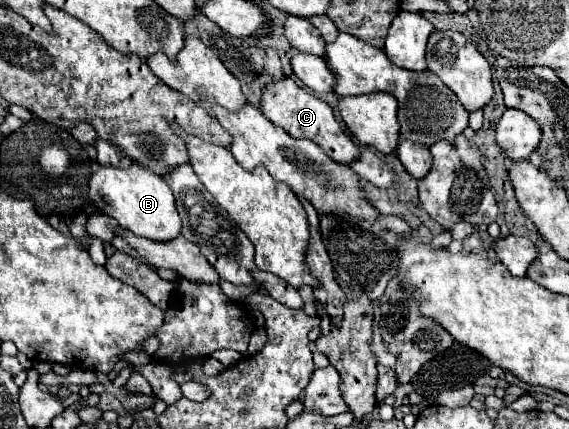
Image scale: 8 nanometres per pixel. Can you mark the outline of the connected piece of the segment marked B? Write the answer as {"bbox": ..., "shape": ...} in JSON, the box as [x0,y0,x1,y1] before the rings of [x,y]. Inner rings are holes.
{"bbox":[88,163,180,241],"shape":[[[142,163],[122,167],[122,165],[98,165],[88,183],[88,199],[96,207],[96,211],[116,219],[120,227],[130,229],[140,237],[148,237],[154,241],[168,241],[178,237],[180,233],[180,215],[176,211],[174,195],[166,181],[152,173]]]}

